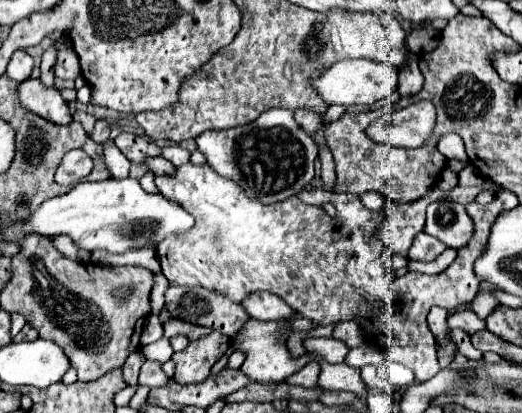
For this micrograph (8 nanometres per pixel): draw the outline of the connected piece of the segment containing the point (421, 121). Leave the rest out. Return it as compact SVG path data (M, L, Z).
M426 99L412 103L404 109L398 109L394 113L382 115L380 119L370 123L366 135L374 143L418 149L428 141L434 127L436 127L436 109Z

